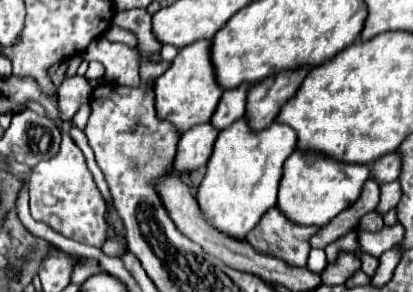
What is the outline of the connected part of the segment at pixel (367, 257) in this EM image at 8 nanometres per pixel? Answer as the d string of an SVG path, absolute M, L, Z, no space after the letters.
M357 254L357 256L359 256L359 260L361 260L361 268L363 268L363 272L365 272L367 276L373 276L373 274L375 274L375 266L379 264L377 258L371 256L371 254Z

